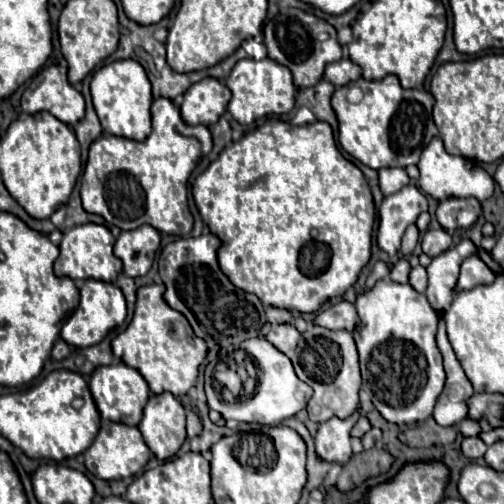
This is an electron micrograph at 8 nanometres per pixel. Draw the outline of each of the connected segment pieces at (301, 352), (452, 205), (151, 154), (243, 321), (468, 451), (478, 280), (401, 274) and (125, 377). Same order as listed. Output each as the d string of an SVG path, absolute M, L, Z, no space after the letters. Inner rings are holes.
M310 326L298 340L298 346L292 354L292 364L300 380L312 386L314 394L308 400L308 416L312 422L326 422L332 416L346 418L358 408L358 390L360 390L360 370L358 370L358 352L354 338L348 330L328 330Z
M446 198L436 210L436 218L444 230L468 228L476 222L482 208L476 198Z
M156 98L152 102L152 134L144 142L102 134L100 140L92 144L88 152L88 162L82 174L82 186L80 186L82 206L86 212L100 214L108 224L118 226L122 230L134 230L142 224L150 224L164 234L188 236L192 230L192 214L188 208L186 184L198 158L208 154L210 150L212 150L212 134L208 126L186 124L180 116L180 108L172 100Z
M206 230L206 234L200 234L198 238L180 238L170 242L160 254L160 276L166 286L164 300L170 308L188 318L196 336L202 338L210 350L254 338L266 324L262 302L254 294L236 288L220 270L216 258L218 248L220 238Z
M464 438L462 442L462 452L464 456L468 456L470 460L476 460L476 458L482 458L484 452L486 452L486 444L480 440L480 438Z
M472 254L460 266L460 278L456 282L456 292L472 290L474 286L480 286L480 284L492 284L492 280L496 280L496 272L492 272L490 266L478 254Z
M400 258L396 264L394 264L394 268L390 270L390 278L394 280L394 282L408 282L408 274L410 274L410 262L406 260L406 258Z
M124 362L96 368L96 372L92 372L92 378L90 378L90 392L94 396L94 402L96 402L102 418L112 420L112 422L122 422L128 426L136 426L140 422L142 410L150 396L150 388L148 388L146 380L142 378L142 374L138 370L126 366Z

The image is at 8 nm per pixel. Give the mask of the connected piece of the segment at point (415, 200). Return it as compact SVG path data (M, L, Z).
M408 184L400 192L386 196L378 210L378 248L384 250L388 256L396 256L404 230L412 222L416 222L422 212L428 212L428 198L414 184Z

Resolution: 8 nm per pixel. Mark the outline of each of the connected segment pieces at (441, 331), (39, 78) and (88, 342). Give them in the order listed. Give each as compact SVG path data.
M439 318L436 340L438 340L438 346L440 346L442 356L444 356L446 386L436 402L434 420L440 426L452 426L452 424L460 422L462 418L466 418L468 400L474 396L474 388L472 388L464 368L460 368L460 362L456 360L456 354L454 354L449 342L443 318Z
M50 64L46 68L42 68L34 78L32 82L28 84L28 88L24 90L22 94L22 108L24 112L28 114L36 114L36 112L50 112L54 114L58 120L62 120L64 124L76 124L78 120L84 118L84 98L82 94L68 82L66 78L66 68L64 66L58 66L58 64Z
M84 280L80 288L80 304L72 312L70 320L62 326L62 340L76 348L86 348L98 344L110 330L120 326L126 318L126 300L118 286L104 284L102 280Z

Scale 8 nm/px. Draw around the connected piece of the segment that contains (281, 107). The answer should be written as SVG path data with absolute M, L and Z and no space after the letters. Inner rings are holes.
M270 58L240 60L232 68L230 76L226 78L226 86L232 90L232 100L228 104L228 112L240 124L250 124L256 118L270 116L270 114L286 114L294 108L296 86L292 82L292 72L288 72L288 68L284 68L282 64L276 64Z

